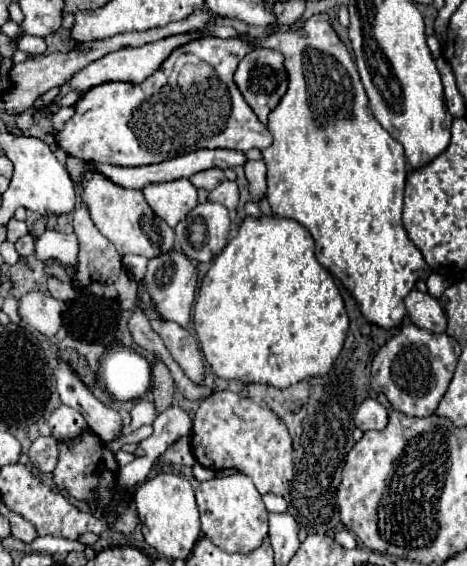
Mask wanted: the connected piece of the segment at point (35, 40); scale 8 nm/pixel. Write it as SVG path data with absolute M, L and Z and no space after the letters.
M23 35L23 39L17 43L19 51L25 51L29 55L43 55L47 51L47 45L41 37L33 37L33 35Z

